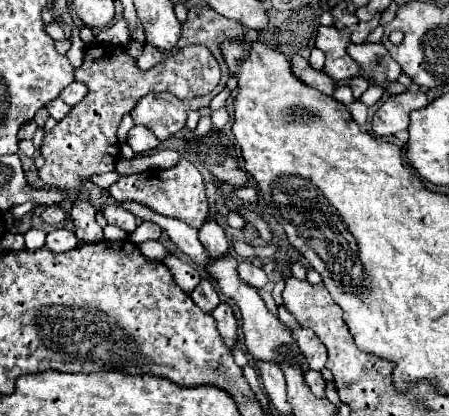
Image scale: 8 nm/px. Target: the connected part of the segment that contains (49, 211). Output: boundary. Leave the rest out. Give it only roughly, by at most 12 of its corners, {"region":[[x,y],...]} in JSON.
{"region":[[49,206],[41,212],[45,224],[61,224],[67,214],[61,206]]}

